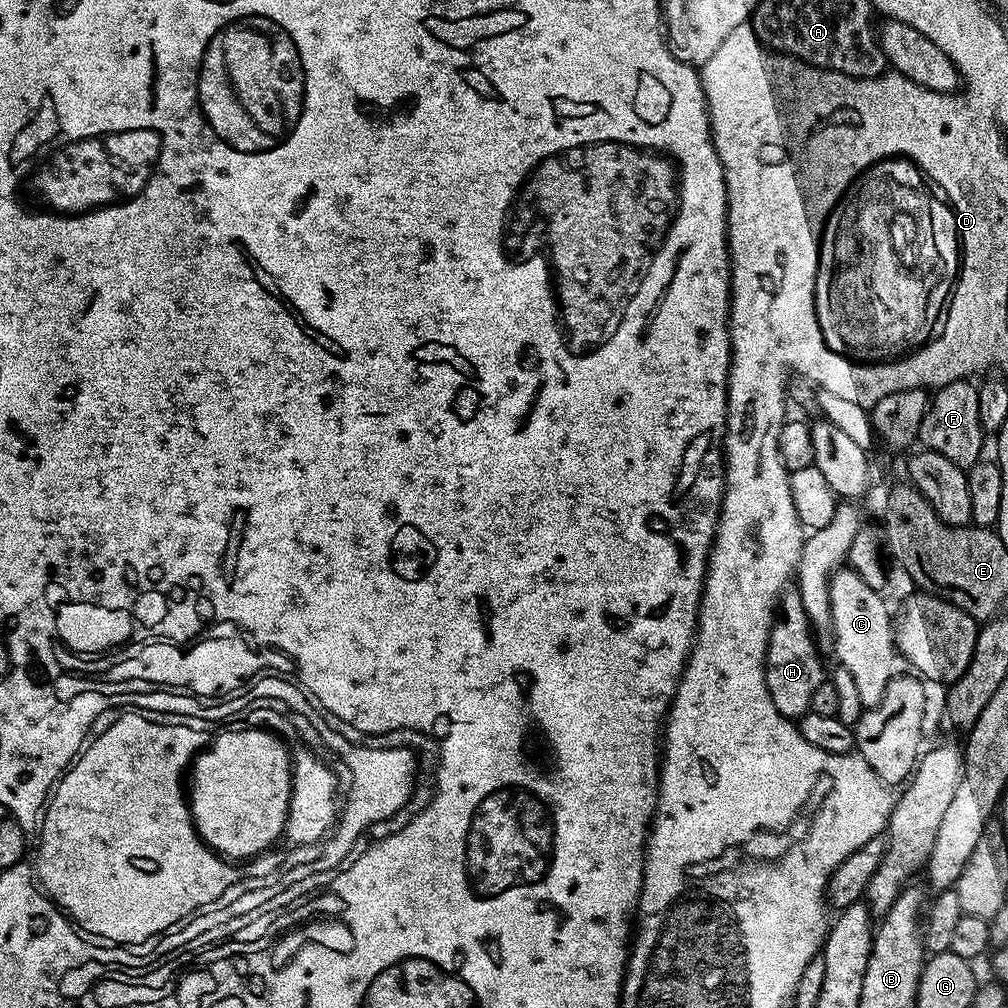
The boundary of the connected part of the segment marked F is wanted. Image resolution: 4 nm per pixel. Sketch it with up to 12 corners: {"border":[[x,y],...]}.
{"border":[[979,389],[935,391],[919,426],[925,448],[959,468],[981,457]]}

